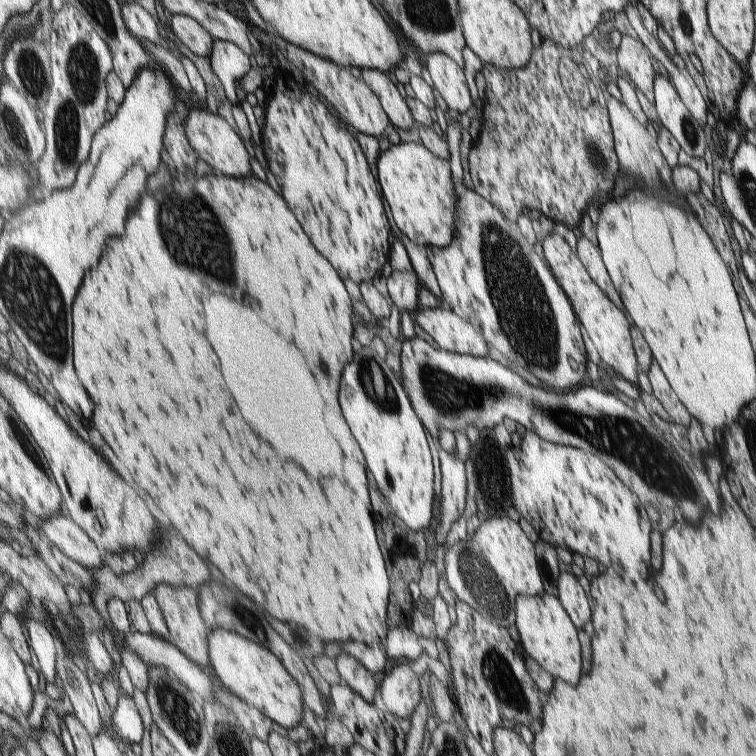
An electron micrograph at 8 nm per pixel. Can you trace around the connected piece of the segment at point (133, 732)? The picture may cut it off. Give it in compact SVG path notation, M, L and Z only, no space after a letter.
M120 694L110 724L109 726L104 723L103 730L106 730L114 740L123 742L126 746L132 746L134 743L140 744L144 740L144 732L146 732L144 718L130 696Z

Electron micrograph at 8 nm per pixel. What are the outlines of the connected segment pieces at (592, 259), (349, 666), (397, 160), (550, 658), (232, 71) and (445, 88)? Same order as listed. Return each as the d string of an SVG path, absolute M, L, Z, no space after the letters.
M584 236L578 240L577 245L578 250L576 250L576 252L578 253L579 260L583 263L583 266L587 268L587 271L591 274L591 278L599 285L600 290L603 290L604 294L616 304L617 308L624 310L622 299L616 288L614 288L612 280L606 271L599 248L596 248L596 246Z
M341 653L335 662L342 680L346 681L348 686L360 694L368 704L372 704L377 690L374 674L368 672L358 660L348 653Z
M416 141L401 142L398 146L390 146L386 152L381 151L377 160L377 169L380 170L380 186L383 187L384 198L388 200L398 230L418 246L438 248L448 246L455 237L454 228L456 228L456 192L448 162L440 160L428 148L424 148Z
M548 593L540 596L518 596L514 602L516 626L526 656L536 660L554 680L562 678L576 684L582 670L578 630L562 606L560 599Z
M225 40L215 41L211 57L216 74L224 82L228 98L234 102L234 105L240 104L242 101L236 92L236 82L241 84L241 80L244 80L244 77L255 68L252 67L252 58L238 44Z
M443 52L428 54L421 61L449 109L466 113L473 103L463 68Z

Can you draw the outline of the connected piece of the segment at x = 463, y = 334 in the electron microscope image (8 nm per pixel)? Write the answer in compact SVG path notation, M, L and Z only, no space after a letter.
M440 303L436 308L417 309L413 313L418 326L428 334L430 341L442 350L453 352L454 354L463 354L464 356L475 356L476 358L488 357L487 342L482 338L479 329L475 329L471 322L460 318L454 314L449 307Z

